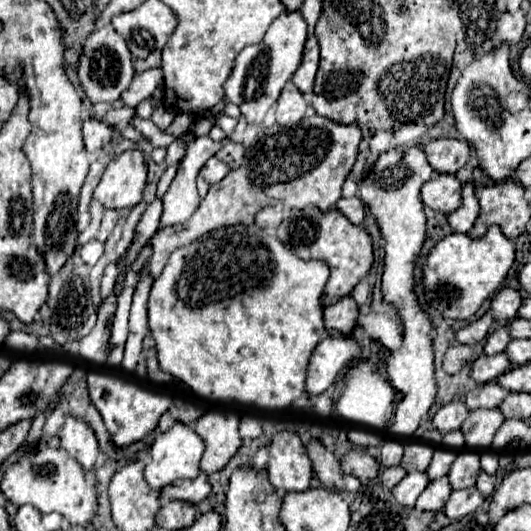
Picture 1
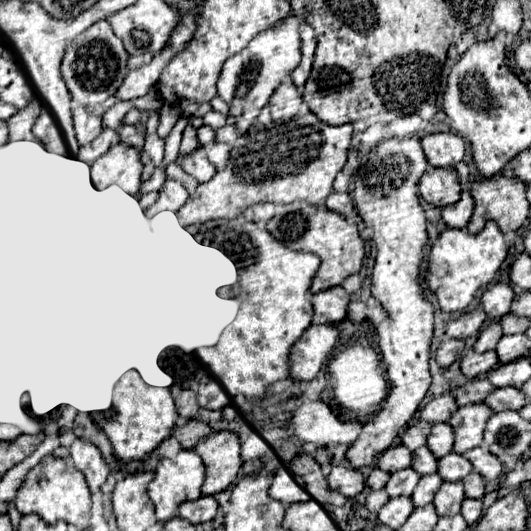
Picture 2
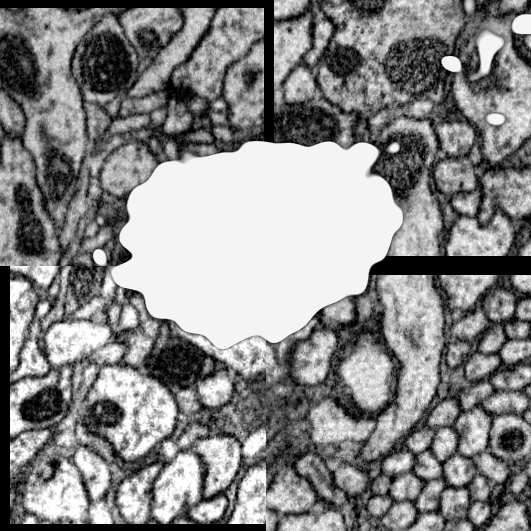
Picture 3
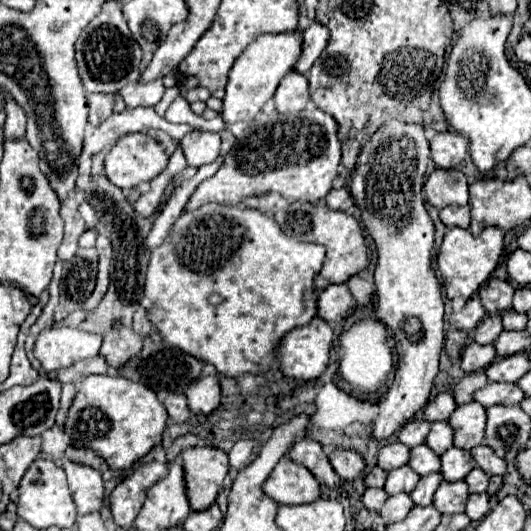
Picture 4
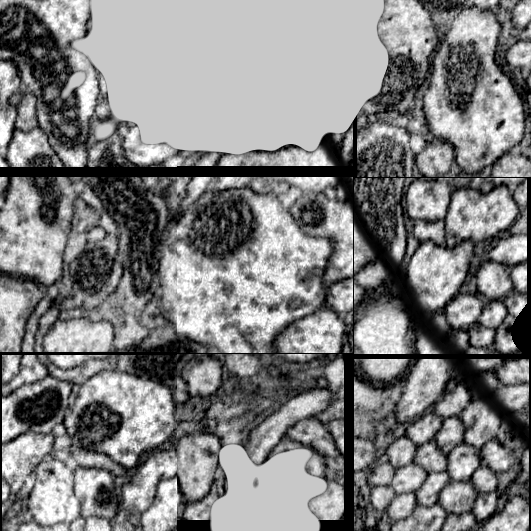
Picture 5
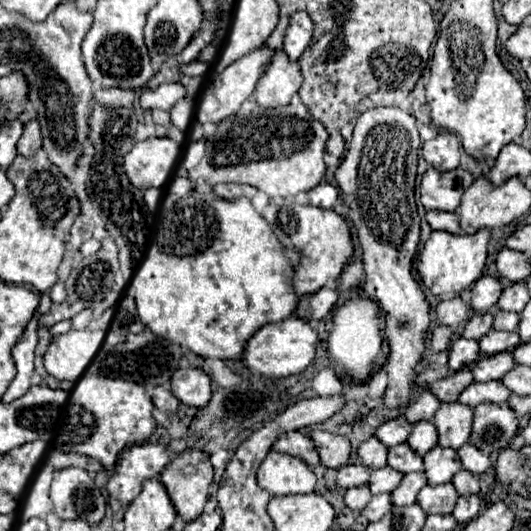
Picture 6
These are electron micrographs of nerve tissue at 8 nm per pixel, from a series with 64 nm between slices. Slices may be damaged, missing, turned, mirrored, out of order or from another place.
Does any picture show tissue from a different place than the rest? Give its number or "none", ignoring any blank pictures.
none

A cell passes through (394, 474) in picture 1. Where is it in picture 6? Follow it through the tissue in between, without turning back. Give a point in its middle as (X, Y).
(356, 499)

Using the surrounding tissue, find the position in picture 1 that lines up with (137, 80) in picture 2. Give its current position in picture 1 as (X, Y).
(144, 81)

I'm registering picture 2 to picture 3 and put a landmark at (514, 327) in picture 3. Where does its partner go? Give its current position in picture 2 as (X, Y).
(508, 323)

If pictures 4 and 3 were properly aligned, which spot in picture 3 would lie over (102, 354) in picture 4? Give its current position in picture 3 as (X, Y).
(112, 347)

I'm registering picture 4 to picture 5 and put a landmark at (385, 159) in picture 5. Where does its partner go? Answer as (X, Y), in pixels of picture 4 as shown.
(398, 150)

